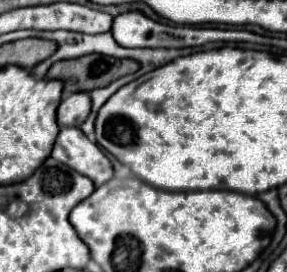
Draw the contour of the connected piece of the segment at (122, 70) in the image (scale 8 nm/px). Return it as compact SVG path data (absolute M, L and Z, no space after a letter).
M83 55L71 61L55 63L45 79L61 79L63 95L71 95L77 91L93 91L97 87L107 87L115 79L135 73L139 69L137 61L131 59L113 59L103 55Z

